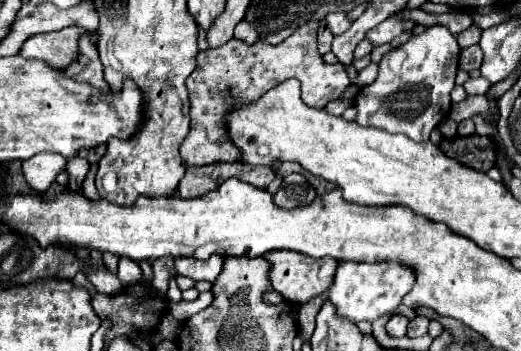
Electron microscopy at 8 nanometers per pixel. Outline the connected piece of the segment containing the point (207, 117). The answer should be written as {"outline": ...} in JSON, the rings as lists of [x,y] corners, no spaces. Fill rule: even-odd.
{"outline":[[[310,20],[300,26],[290,38],[272,46],[268,42],[256,42],[252,46],[232,40],[224,46],[210,48],[198,54],[196,72],[186,80],[190,92],[190,116],[192,128],[182,144],[182,156],[188,166],[204,166],[210,162],[236,162],[236,148],[224,140],[224,112],[234,100],[252,102],[278,86],[288,78],[296,78],[302,84],[302,98],[308,106],[324,108],[328,102],[340,98],[340,94],[352,84],[346,70],[338,64],[326,64],[316,48],[318,22]]]}

